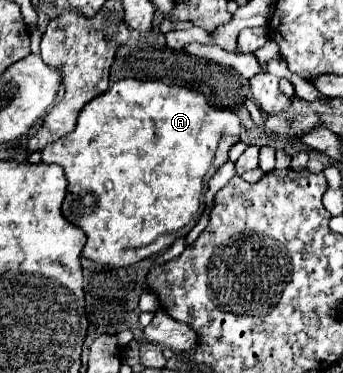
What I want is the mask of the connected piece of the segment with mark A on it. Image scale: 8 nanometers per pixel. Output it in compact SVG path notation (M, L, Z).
M121 79L89 101L79 113L75 131L47 145L41 151L41 159L65 169L69 185L61 211L69 223L87 235L83 255L99 265L127 267L169 249L177 237L193 229L201 213L199 205L207 169L219 145L235 145L239 133L239 117L211 107L203 93L161 81Z

